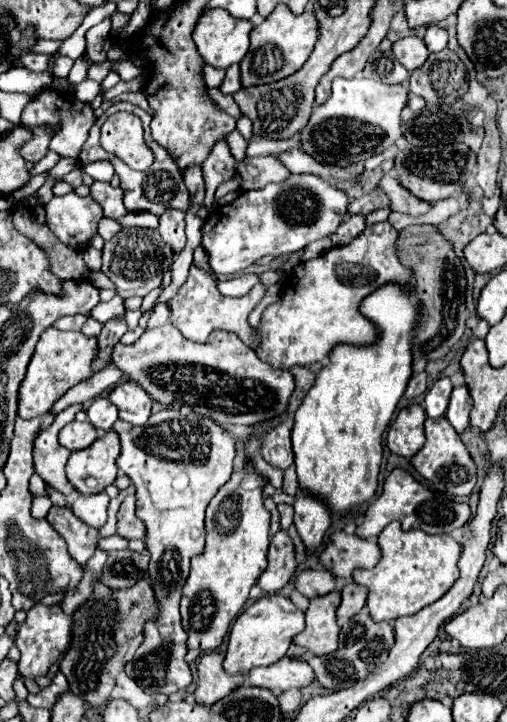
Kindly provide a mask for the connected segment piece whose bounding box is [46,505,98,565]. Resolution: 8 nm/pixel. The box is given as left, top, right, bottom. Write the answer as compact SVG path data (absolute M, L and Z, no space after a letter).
M52 505L52 509L46 515L46 521L60 533L60 537L64 537L70 555L84 565L96 551L96 541L98 541L98 529L84 525L70 507L56 507Z

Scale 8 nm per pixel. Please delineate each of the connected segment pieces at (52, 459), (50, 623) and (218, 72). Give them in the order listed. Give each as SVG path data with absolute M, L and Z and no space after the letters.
M80 403L76 405L70 405L66 407L62 413L58 413L54 417L54 423L44 429L36 441L34 441L34 471L48 483L52 485L54 489L58 489L60 493L64 495L70 495L74 493L74 487L70 485L70 481L66 479L66 461L70 457L70 451L64 449L60 443L58 443L58 433L60 429L74 421L74 415L82 409Z
M34 605L28 611L26 621L20 625L18 633L16 633L16 647L20 649L22 657L18 661L18 671L22 677L38 677L38 675L46 675L48 667L54 661L60 661L70 645L70 631L72 631L72 617L66 615L62 611L62 607L52 605Z
M208 64L204 67L204 81L208 87L220 87L224 75L226 75L224 69L216 69L216 67L210 67Z

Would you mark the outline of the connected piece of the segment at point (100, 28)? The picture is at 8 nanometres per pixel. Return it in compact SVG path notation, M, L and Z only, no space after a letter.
M106 17L102 22L90 28L86 33L86 49L90 60L95 63L101 63L107 57L107 50L104 45L112 45L109 37L111 30L111 18Z

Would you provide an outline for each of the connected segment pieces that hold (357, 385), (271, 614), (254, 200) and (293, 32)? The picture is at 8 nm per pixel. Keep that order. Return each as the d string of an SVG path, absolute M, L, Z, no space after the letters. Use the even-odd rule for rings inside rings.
M388 283L380 289L376 289L374 293L370 293L368 297L364 297L364 301L360 303L360 313L370 319L376 329L378 329L378 339L376 343L372 345L348 345L348 343L340 343L340 345L334 345L332 353L330 353L330 363L322 367L322 371L318 373L312 389L306 393L302 405L298 407L296 415L294 415L294 426L292 429L292 449L294 455L296 455L296 469L298 469L298 483L300 483L300 489L302 491L308 491L312 495L318 495L322 501L328 503L328 507L340 515L346 515L352 507L358 507L360 503L368 501L374 497L376 493L376 487L378 487L378 467L380 467L380 461L382 461L382 433L384 429L388 427L388 421L392 419L392 413L400 401L400 397L404 395L406 391L406 385L408 385L408 379L412 375L412 333L414 329L420 325L420 317L422 317L422 309L418 303L412 303L410 299L410 293L414 289L414 283L410 287L406 285L400 285L400 283Z
M266 595L246 607L240 617L234 621L230 631L230 643L224 659L224 669L228 673L250 671L252 667L272 665L280 657L286 655L290 641L304 629L304 611L298 609L288 597L282 595Z
M312 173L290 175L290 177L286 177L286 179L280 181L280 183L268 183L268 185L266 185L264 189L260 189L260 191L244 191L244 193L242 193L238 199L234 199L230 205L224 205L224 207L218 207L216 211L212 211L212 213L206 217L204 227L202 227L202 247L204 247L204 251L208 253L208 263L210 263L210 267L212 267L218 275L234 275L234 273L246 269L248 265L256 263L256 261L258 261L260 257L264 257L264 255L272 255L272 257L290 255L290 253L294 253L294 251L302 251L302 249L304 249L308 243L312 243L312 241L318 241L318 239L322 239L322 237L328 237L328 235L336 233L336 229L342 225L344 217L348 215L348 211L346 211L348 203L350 203L350 199L348 199L348 195L346 195L342 189L334 187L332 183L328 183L328 181L324 181L324 179L320 179L320 177L312 175Z
M278 5L278 9L272 11L272 15L266 17L264 23L254 27L250 33L250 51L240 63L242 85L252 87L262 83L272 83L296 73L310 57L318 37L320 33L314 11L304 11L302 15L294 15L286 5ZM274 47L278 51L274 51Z

